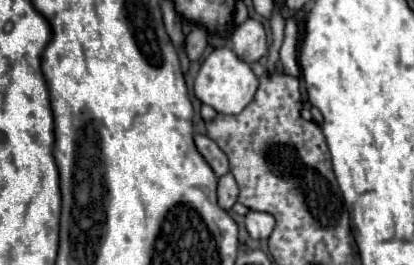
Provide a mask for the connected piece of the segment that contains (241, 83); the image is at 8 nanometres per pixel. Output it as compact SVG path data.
M219 47L215 49L201 65L199 75L195 79L195 95L199 101L203 101L205 105L211 105L217 113L241 113L255 97L259 89L259 79L257 75L251 71L251 67L241 61L233 49L229 47Z

